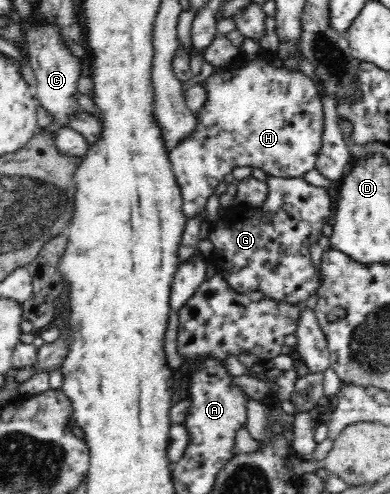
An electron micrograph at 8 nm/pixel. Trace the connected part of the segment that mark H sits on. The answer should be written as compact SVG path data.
M263 49L254 56L246 56L240 51L233 60L215 67L214 73L200 84L206 88L207 98L194 115L198 116L194 130L170 151L170 163L182 189L184 215L190 220L205 216L208 198L238 166L259 168L266 175L282 179L303 178L306 172L316 168L324 138L325 114L320 87L306 72L298 67L283 66L277 55L272 56Z

